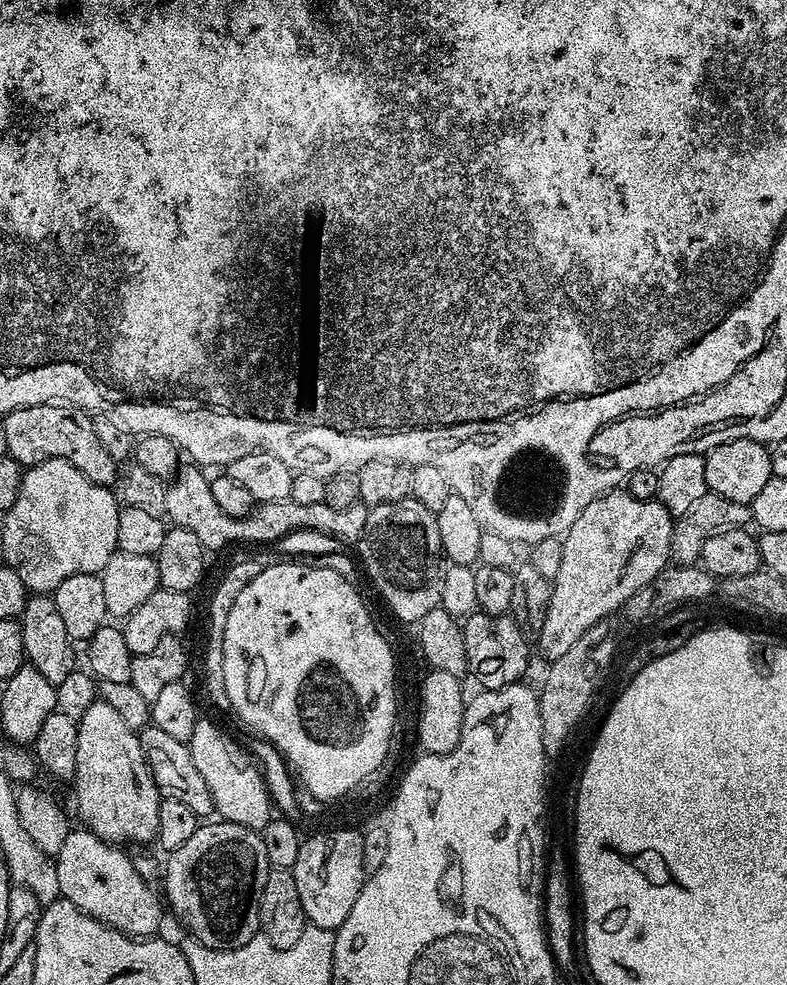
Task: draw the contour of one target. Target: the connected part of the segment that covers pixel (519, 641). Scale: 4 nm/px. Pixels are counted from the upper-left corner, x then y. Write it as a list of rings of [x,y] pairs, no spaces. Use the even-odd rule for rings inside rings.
[[[477,610],[463,621],[462,627],[468,672],[481,684],[481,689],[505,688],[525,679],[530,642],[522,634],[522,630],[518,630],[511,615],[495,616]]]

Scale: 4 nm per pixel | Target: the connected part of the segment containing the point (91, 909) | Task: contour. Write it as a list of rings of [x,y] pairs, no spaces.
[[[87,830],[79,831],[69,831],[66,842],[62,842],[62,850],[54,856],[61,897],[74,902],[78,910],[93,916],[98,922],[109,924],[128,936],[155,937],[160,928],[160,904],[162,908],[157,889],[138,874],[132,865],[132,856],[124,853],[123,847],[99,840]]]

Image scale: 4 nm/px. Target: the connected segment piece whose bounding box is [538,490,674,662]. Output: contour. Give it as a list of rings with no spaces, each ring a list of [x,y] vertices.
[[[627,490],[603,492],[594,498],[594,502],[590,502],[590,506],[586,506],[586,510],[582,510],[582,514],[574,518],[574,526],[570,526],[562,537],[562,567],[552,581],[550,606],[546,610],[546,622],[542,622],[542,634],[538,641],[545,661],[562,658],[562,654],[577,647],[599,620],[606,619],[619,608],[621,611],[628,599],[642,590],[642,586],[646,586],[662,569],[669,567],[672,560],[673,523],[674,518],[659,500],[639,500]]]

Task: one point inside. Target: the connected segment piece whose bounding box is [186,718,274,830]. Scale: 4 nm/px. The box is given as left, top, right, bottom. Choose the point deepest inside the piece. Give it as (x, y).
(238, 792)

